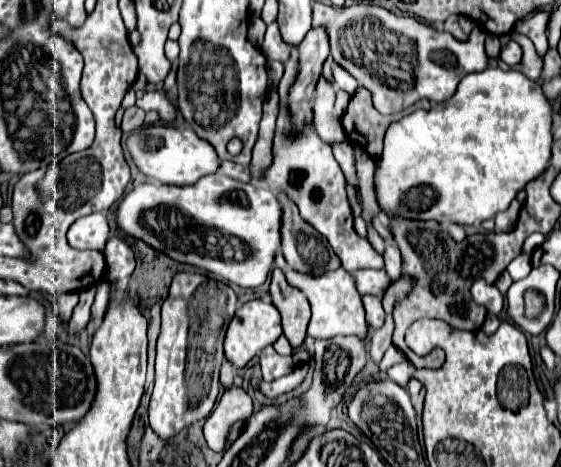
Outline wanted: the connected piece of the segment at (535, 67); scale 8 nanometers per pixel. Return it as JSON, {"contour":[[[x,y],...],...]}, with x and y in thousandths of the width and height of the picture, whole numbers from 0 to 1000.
{"contour":[[[914,69],[913,86],[920,88],[934,107],[934,120],[930,120],[927,137],[920,137],[913,150],[930,154],[945,171],[959,171],[963,158],[966,158],[966,124],[955,116],[948,86],[941,77],[920,69]]]}

